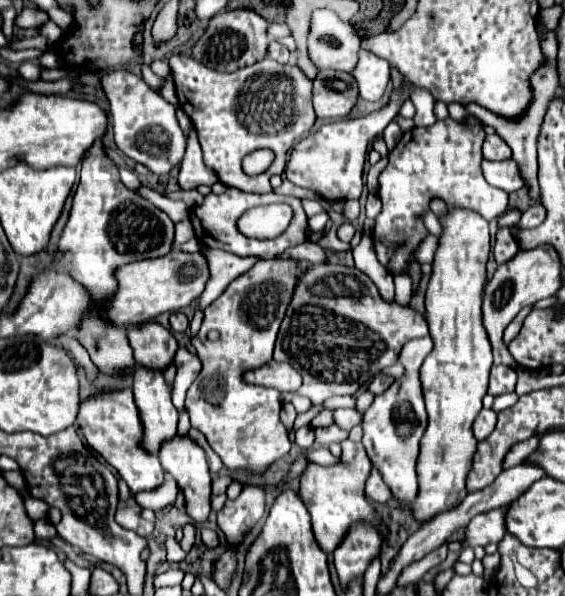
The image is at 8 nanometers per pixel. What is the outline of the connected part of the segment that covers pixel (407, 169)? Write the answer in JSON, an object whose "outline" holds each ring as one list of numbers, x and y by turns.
{"outline":[[447,118,427,128,413,128,413,140,407,140,407,132,401,142,389,154,389,164,379,176,379,198,383,210,375,220,373,242,377,260,391,274,409,274,413,278,413,292,421,282,421,264,413,258,417,246,425,240,427,228,423,214,429,210,433,198,441,198,451,208,465,208,483,214,485,220,493,220,507,208,507,192,497,190,485,182,481,170,481,146,485,132,477,122,467,126]]}

